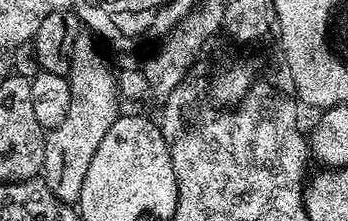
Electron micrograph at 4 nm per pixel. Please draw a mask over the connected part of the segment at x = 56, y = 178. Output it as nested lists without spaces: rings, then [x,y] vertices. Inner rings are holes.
[[[81,32],[77,36],[77,44],[73,44],[71,67],[65,76],[69,84],[69,108],[65,111],[65,120],[45,134],[45,160],[41,177],[53,196],[68,204],[78,203],[81,184],[85,184],[85,175],[89,173],[93,155],[97,153],[101,140],[105,140],[105,132],[113,128],[121,113],[121,86],[117,74],[115,78],[98,45],[100,43],[90,33]]]

